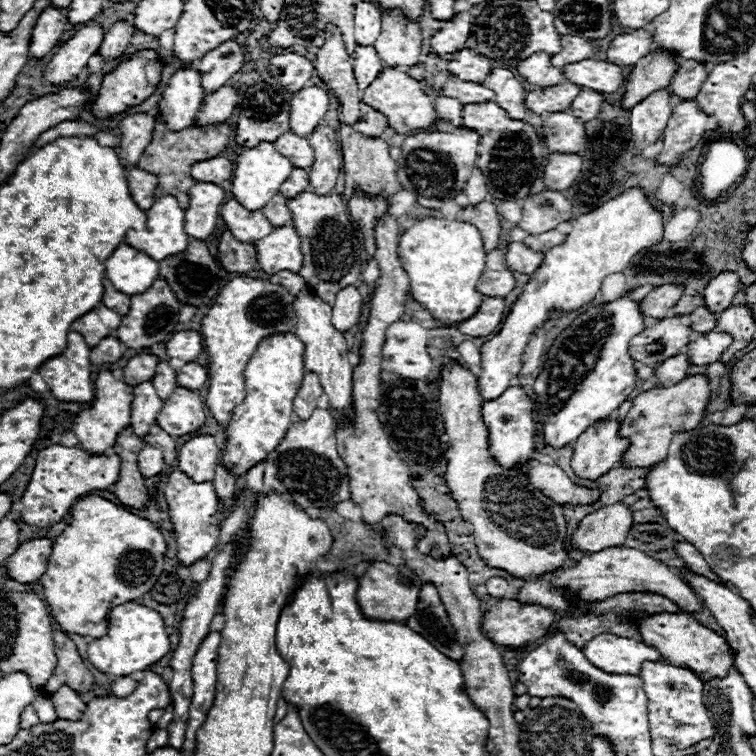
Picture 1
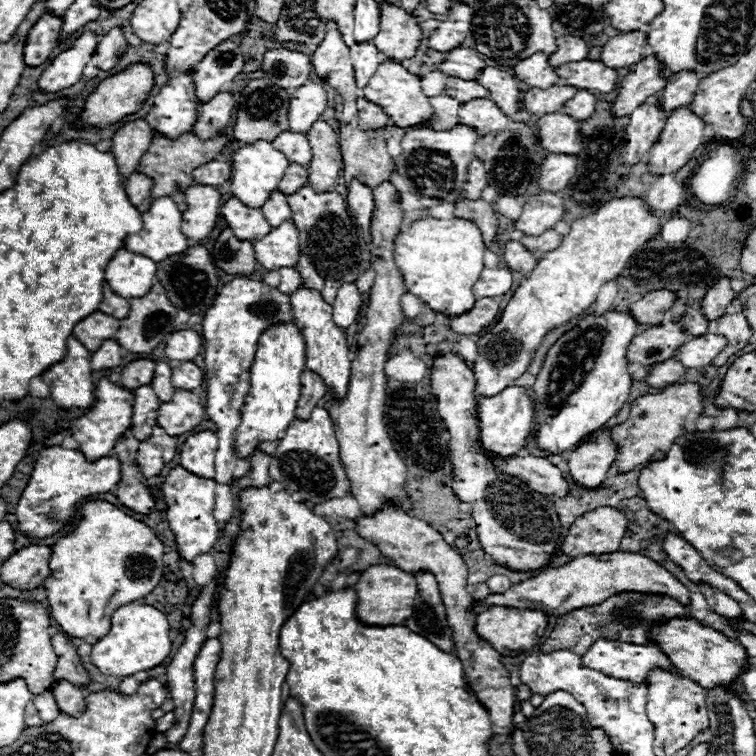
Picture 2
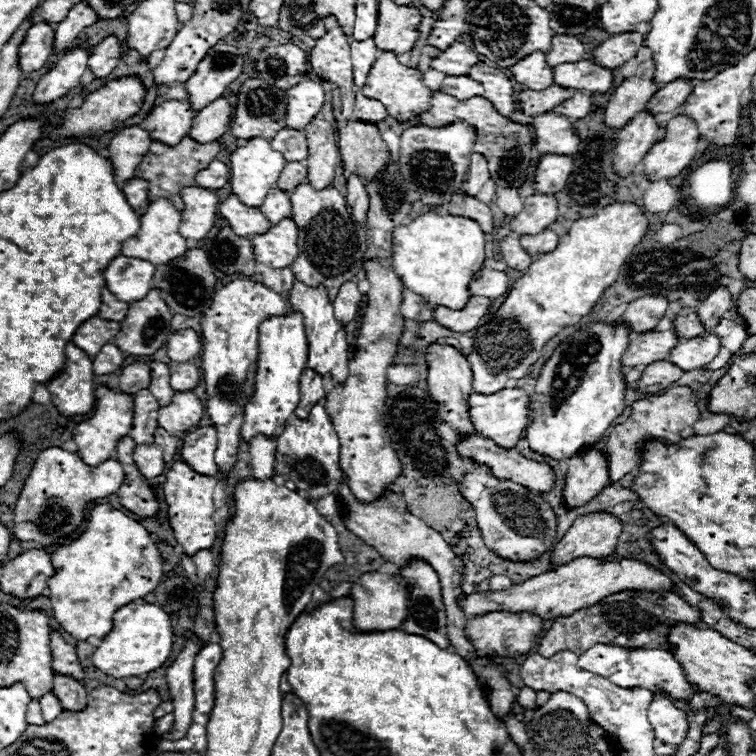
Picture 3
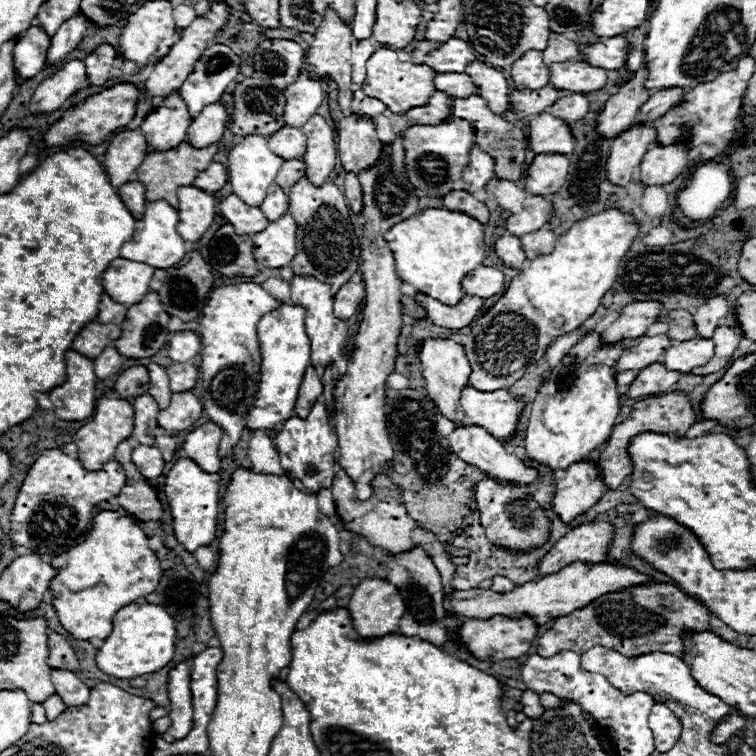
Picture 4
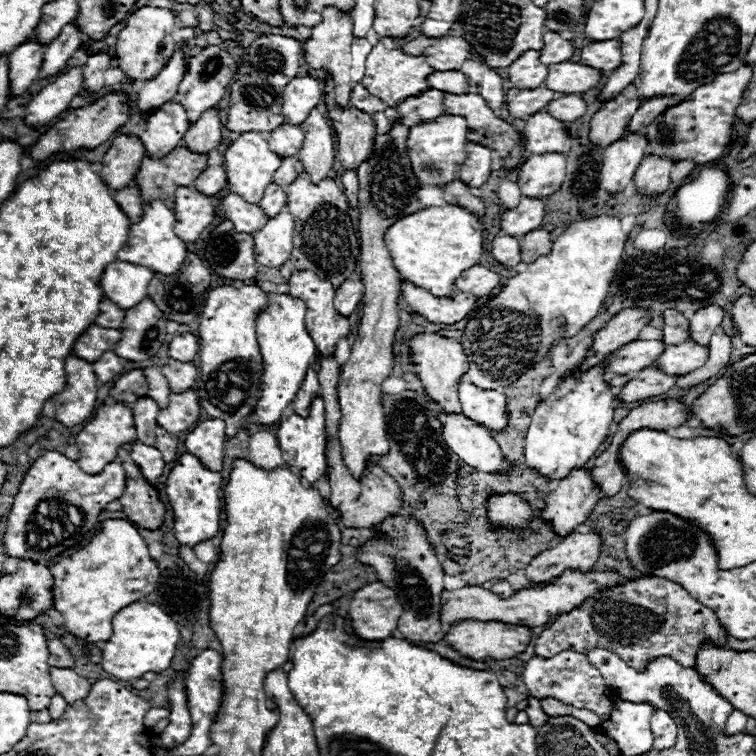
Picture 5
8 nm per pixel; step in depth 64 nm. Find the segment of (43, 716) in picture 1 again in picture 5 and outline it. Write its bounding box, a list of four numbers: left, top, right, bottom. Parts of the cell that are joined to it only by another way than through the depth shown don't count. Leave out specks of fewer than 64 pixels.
[48,694,68,720]

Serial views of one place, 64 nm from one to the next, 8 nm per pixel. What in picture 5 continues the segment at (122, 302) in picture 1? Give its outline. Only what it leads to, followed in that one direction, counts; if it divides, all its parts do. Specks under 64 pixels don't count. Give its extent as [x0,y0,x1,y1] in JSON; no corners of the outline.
[96,298,126,328]

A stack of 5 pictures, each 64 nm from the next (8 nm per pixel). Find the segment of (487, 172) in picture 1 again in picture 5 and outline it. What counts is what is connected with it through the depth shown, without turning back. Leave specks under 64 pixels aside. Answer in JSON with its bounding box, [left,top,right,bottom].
[444,94,524,174]

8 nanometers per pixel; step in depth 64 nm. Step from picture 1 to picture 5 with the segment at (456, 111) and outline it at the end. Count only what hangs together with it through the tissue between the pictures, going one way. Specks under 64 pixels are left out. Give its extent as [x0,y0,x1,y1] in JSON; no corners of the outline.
[398,88,444,126]

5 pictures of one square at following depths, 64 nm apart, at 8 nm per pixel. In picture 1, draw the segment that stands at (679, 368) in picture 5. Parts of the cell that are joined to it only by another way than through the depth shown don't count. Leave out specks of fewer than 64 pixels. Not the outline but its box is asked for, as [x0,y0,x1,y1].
[688,332,732,364]

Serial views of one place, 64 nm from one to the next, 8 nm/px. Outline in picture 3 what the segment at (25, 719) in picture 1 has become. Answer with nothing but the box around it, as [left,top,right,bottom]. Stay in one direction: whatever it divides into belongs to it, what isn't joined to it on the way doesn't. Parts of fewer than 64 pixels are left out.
[26,700,44,724]

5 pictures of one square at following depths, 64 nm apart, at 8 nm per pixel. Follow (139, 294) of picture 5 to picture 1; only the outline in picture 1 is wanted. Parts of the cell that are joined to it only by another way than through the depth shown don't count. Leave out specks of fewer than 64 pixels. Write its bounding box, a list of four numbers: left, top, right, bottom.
[108,242,158,296]

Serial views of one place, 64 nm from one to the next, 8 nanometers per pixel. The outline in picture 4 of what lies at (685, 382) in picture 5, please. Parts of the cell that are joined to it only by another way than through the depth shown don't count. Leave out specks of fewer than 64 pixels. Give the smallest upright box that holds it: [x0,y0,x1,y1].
[692,324,744,374]

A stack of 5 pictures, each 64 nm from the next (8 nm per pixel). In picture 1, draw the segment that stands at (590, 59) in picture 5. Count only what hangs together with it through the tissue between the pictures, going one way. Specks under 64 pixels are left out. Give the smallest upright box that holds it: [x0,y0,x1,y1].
[608,28,652,66]

